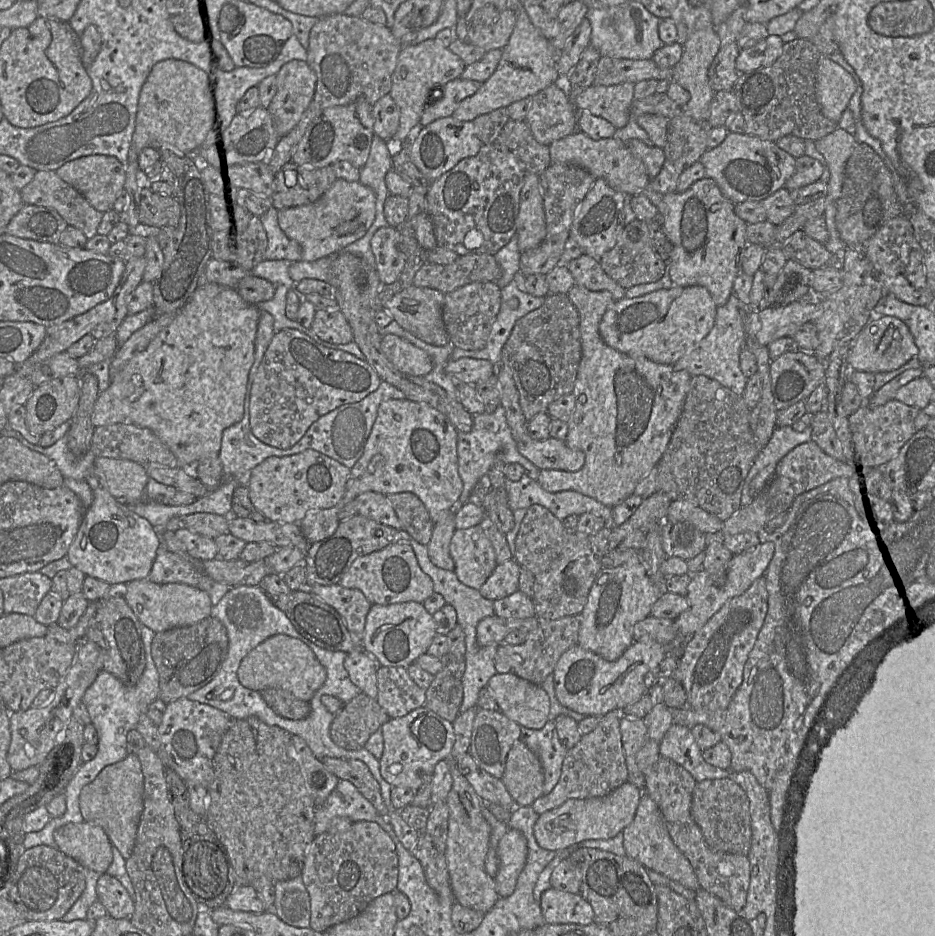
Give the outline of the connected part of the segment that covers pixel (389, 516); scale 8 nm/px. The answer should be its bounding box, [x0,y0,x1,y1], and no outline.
[354,492,403,530]

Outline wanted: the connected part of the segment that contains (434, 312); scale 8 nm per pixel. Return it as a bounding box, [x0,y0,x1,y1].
[383,285,449,346]

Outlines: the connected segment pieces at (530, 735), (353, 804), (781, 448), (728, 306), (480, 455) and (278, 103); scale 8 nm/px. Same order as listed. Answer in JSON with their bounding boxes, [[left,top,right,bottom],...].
[[521,720,568,794],[314,780,379,836],[744,426,811,484],[674,292,750,395],[457,404,540,506],[268,60,317,137]]

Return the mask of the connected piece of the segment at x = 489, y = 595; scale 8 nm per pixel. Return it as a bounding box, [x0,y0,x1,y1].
[479,559,521,600]

